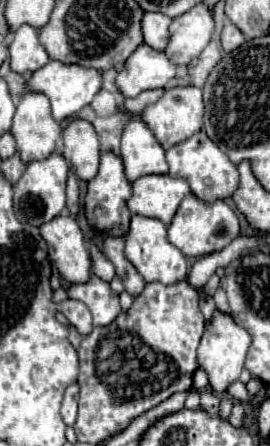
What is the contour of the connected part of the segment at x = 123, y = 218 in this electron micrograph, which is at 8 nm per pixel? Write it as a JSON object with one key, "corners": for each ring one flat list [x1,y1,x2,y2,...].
{"corners":[[102,152,100,170,98,170,96,178,88,182,88,192,86,192,86,200,84,200,84,212,86,212,90,226,94,226,100,232,124,236,130,226,130,216,132,216,126,206,130,194,132,194,132,186,130,186,128,178,124,176,122,158,116,156,114,152]]}

